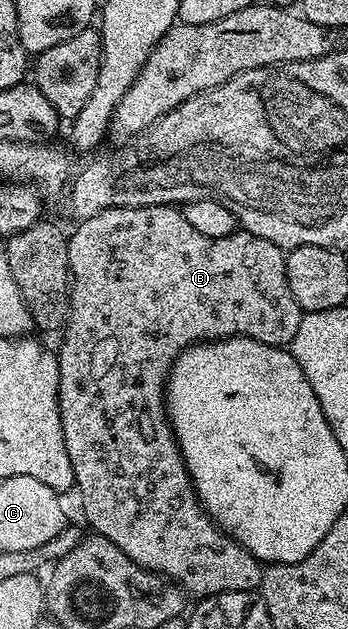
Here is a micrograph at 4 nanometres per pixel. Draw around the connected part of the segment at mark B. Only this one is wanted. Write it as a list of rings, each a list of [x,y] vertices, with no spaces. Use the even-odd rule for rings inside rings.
[[[173,205],[163,207],[108,207],[106,211],[95,211],[84,216],[85,219],[69,240],[69,315],[65,318],[61,351],[56,352],[59,365],[59,389],[57,400],[63,421],[63,441],[67,445],[67,457],[71,457],[71,469],[75,480],[76,494],[81,494],[81,503],[85,506],[85,519],[93,526],[92,530],[105,539],[109,539],[131,561],[140,567],[146,567],[157,575],[178,584],[182,591],[190,596],[204,597],[218,595],[228,591],[256,592],[261,585],[263,565],[247,549],[226,535],[205,513],[204,507],[197,499],[197,491],[173,435],[173,427],[169,424],[169,414],[165,412],[165,384],[173,361],[178,359],[182,351],[194,343],[204,343],[215,339],[229,339],[232,335],[251,337],[255,341],[263,341],[267,345],[285,347],[292,344],[299,321],[302,317],[301,306],[291,293],[291,285],[287,281],[285,268],[286,252],[263,237],[255,237],[247,230],[238,229],[227,237],[203,237],[187,221],[184,210]]]

